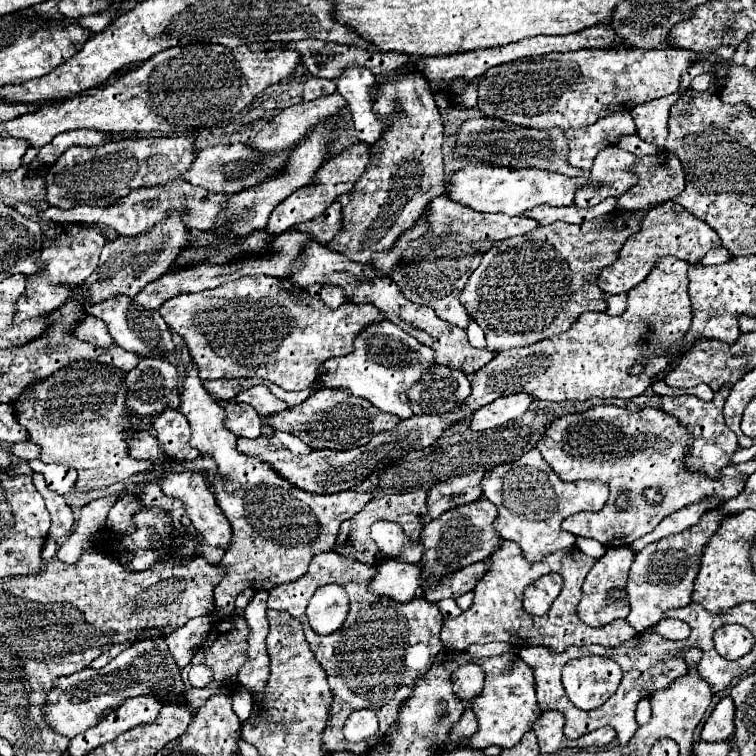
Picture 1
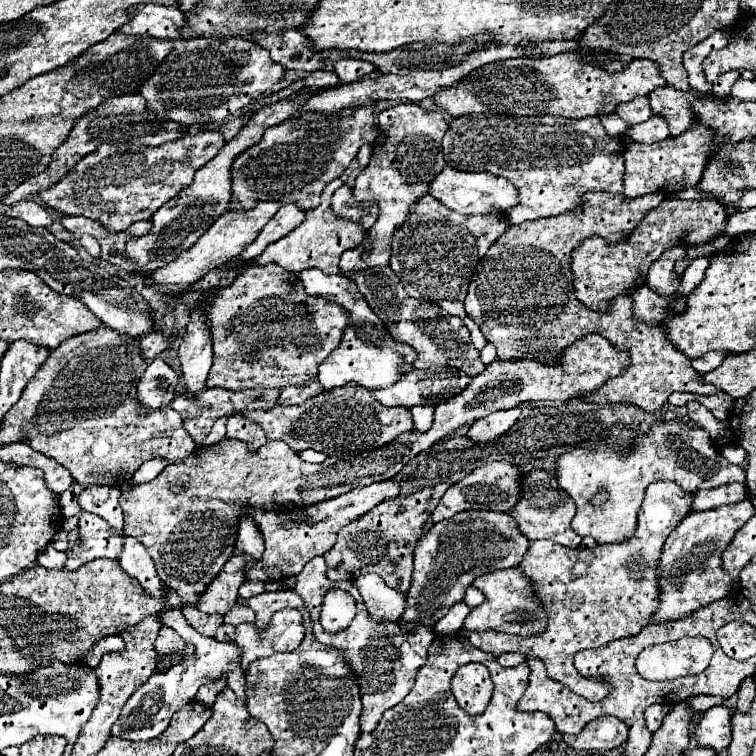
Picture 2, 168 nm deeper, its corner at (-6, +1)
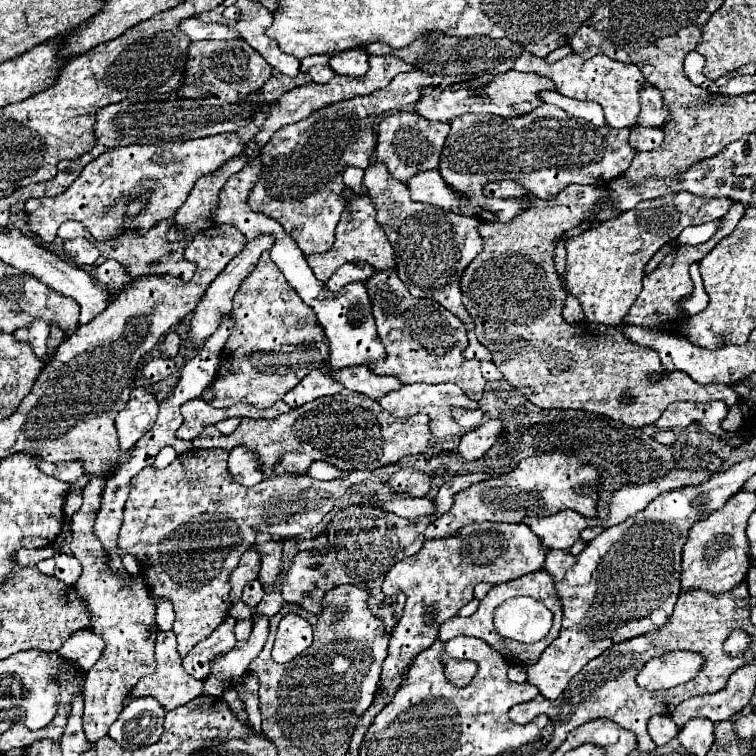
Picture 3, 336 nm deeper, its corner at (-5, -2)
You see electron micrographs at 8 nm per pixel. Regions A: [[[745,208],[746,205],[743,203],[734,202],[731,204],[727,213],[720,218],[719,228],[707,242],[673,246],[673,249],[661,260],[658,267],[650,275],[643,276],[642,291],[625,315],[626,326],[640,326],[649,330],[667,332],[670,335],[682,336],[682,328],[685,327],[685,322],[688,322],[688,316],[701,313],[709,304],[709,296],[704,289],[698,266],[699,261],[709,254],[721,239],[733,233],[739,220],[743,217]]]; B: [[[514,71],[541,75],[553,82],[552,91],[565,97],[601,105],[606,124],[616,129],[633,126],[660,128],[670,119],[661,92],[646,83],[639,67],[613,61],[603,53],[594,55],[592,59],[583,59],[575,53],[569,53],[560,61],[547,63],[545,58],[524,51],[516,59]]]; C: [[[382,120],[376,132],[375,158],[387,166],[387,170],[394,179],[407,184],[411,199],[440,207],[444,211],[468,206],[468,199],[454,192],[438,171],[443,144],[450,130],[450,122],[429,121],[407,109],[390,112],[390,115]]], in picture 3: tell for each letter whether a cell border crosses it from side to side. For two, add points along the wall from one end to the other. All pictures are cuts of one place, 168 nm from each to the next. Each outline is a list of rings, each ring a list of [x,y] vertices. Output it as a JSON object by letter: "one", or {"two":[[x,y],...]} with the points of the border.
{"A":{"two":[[697,264],[693,263],[689,267],[693,288],[681,303],[681,308],[687,316]]},"B":{"two":[[646,83],[639,92],[639,114],[634,122],[635,125]]},"C":{"two":[[437,168],[419,170],[407,180],[407,183]]}}

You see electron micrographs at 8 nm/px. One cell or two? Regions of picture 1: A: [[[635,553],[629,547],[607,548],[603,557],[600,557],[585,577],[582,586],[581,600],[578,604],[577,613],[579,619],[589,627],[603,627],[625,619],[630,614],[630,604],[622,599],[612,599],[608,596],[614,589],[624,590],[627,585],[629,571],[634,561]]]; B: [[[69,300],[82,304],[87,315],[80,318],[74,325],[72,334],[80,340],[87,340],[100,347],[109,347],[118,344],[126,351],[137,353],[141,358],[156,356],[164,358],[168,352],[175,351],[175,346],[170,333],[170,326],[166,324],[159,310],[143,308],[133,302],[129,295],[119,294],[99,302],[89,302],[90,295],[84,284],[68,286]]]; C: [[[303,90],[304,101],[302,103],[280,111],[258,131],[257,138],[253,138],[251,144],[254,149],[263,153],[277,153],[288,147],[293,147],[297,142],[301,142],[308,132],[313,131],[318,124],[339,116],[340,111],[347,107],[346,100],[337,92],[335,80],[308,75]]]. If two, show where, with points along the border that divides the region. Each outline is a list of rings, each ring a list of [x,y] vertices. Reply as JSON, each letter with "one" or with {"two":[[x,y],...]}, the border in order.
{"A":"one","B":{"two":[[87,315],[91,314],[99,318],[106,326],[107,332],[115,343]]},"C":{"two":[[336,92],[334,91],[311,100],[304,100]]}}

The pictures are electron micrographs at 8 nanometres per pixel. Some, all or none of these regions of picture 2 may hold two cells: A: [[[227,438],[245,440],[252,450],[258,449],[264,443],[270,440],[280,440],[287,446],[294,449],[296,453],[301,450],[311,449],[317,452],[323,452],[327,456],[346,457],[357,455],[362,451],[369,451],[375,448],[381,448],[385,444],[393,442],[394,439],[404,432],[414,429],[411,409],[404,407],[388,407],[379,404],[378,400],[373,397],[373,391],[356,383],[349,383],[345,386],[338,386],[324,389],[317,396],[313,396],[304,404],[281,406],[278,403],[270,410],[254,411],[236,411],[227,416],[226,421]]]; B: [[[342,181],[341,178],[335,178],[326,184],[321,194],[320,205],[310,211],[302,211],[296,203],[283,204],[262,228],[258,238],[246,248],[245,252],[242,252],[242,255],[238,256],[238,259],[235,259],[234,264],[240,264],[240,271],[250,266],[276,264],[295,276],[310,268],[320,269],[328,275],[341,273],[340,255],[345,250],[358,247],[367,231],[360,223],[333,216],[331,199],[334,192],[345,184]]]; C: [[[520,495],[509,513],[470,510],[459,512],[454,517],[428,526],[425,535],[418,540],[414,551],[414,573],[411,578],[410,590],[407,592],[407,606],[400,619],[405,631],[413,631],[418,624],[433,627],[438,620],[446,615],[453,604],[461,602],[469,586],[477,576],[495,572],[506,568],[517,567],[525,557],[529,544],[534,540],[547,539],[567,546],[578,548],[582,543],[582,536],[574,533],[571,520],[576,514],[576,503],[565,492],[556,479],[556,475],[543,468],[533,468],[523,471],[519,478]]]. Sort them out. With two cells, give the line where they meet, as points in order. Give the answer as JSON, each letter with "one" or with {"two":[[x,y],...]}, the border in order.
{"A":{"two":[[243,411],[249,419],[255,421],[260,426],[268,438]]},"B":{"two":[[306,211],[304,218],[294,229],[272,241],[250,261],[240,264]]},"C":{"two":[[509,513],[517,523],[517,529],[530,541]]}}

